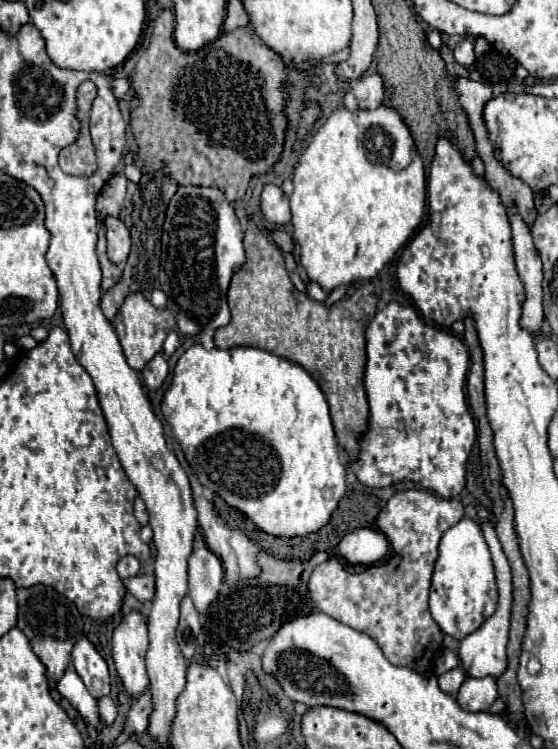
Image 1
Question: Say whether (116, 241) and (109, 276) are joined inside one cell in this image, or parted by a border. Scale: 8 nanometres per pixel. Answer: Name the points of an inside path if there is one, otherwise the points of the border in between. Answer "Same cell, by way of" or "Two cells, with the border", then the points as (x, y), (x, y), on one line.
Two cells, with the border (101, 226), (103, 226), (105, 229), (106, 253), (109, 257), (109, 260), (113, 262), (113, 264), (122, 267)

